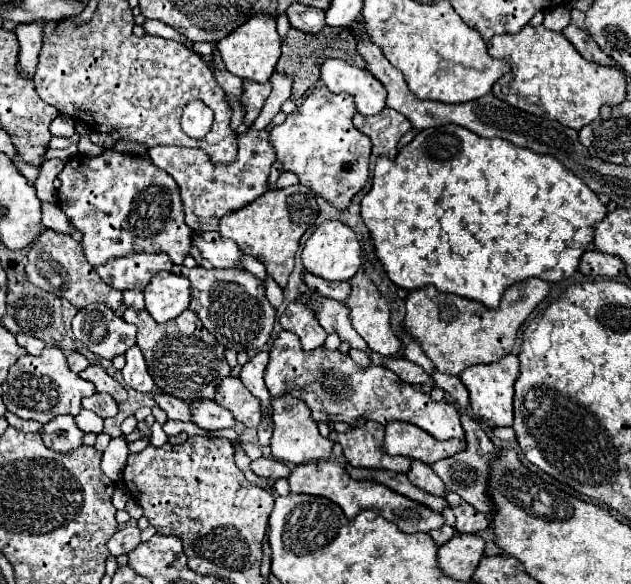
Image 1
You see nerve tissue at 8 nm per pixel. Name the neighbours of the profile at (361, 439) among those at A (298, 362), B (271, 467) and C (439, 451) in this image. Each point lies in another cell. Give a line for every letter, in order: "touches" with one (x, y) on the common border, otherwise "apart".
A: touches (376, 422)
B: apart
C: touches (388, 452)

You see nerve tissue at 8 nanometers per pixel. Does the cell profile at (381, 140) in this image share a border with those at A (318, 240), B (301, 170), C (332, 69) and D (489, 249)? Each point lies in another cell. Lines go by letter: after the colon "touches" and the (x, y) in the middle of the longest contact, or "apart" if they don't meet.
A: apart
B: touches (361, 132)
C: touches (371, 115)
D: touches (388, 156)

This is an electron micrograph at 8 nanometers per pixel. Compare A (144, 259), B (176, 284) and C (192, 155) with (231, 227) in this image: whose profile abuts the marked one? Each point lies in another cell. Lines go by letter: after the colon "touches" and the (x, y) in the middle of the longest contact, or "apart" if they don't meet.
A: apart
B: apart
C: touches (239, 209)

